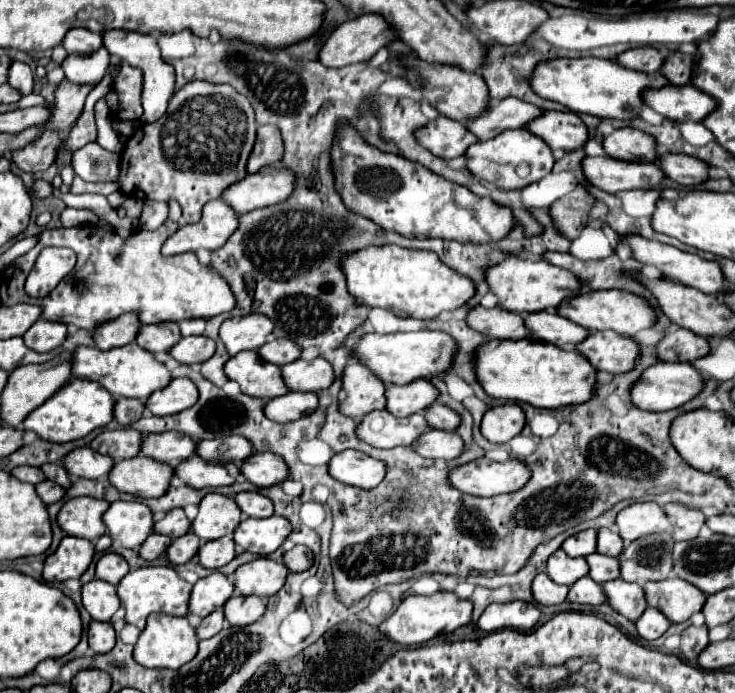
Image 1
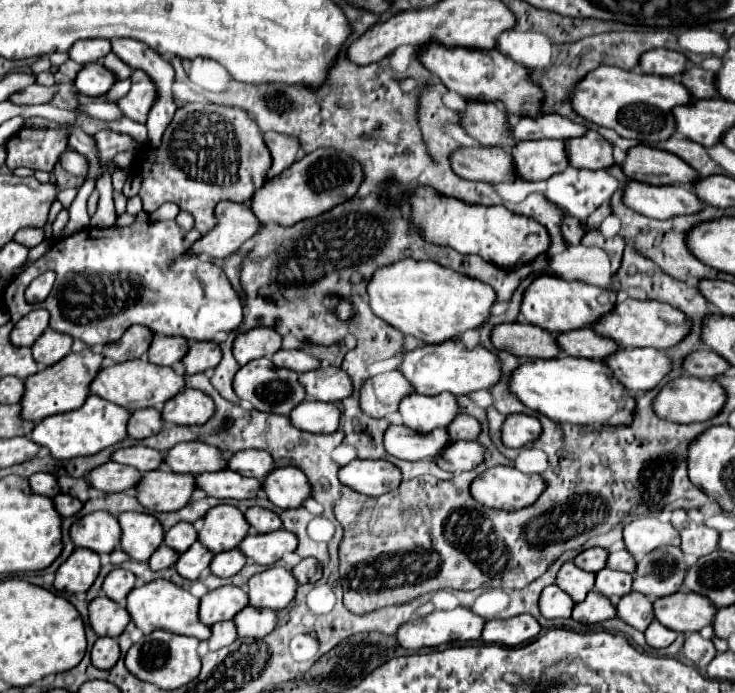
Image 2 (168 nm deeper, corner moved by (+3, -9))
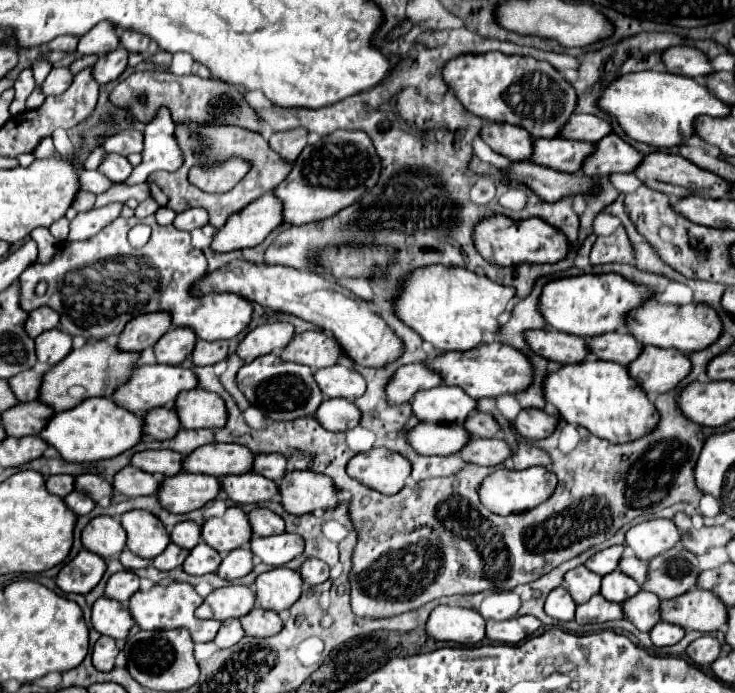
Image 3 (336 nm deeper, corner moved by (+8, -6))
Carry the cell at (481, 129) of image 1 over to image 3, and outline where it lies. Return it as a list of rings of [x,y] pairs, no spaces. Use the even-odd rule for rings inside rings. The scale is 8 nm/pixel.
[[[572,114],[570,120],[564,124],[564,128],[558,132],[560,138],[568,140],[582,140],[582,142],[594,142],[602,136],[610,134],[610,122],[590,116],[590,114]]]

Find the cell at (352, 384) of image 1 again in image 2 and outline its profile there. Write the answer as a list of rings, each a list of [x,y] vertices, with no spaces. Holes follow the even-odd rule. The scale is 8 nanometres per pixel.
[[[389,371],[371,377],[361,389],[361,409],[371,417],[385,417],[399,409],[403,397],[411,395],[411,383],[401,371]]]

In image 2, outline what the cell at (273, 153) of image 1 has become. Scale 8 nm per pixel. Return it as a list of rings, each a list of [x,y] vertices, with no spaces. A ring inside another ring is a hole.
[[[267,131],[263,137],[265,137],[265,143],[267,143],[271,157],[273,157],[273,165],[267,173],[267,177],[271,179],[271,177],[279,175],[283,169],[287,169],[291,163],[297,161],[301,143],[299,143],[299,139],[295,139],[291,135],[277,133],[277,131]]]

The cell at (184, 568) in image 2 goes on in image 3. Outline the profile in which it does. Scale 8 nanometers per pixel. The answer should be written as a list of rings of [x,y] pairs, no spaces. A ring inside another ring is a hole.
[[[200,542],[190,550],[188,558],[182,564],[182,570],[194,576],[202,576],[208,572],[216,572],[220,562],[222,562],[220,554],[214,552],[214,548],[210,548],[206,542]]]

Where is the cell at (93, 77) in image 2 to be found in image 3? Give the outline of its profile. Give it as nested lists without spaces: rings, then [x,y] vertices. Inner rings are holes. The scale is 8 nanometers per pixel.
[[[118,48],[116,52],[98,58],[98,62],[92,66],[92,76],[100,86],[114,82],[126,70],[126,62],[128,62],[128,52],[124,48]]]

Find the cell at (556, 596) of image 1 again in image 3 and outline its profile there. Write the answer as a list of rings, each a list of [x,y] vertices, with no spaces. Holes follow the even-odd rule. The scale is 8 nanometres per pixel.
[[[564,586],[554,588],[544,604],[544,612],[556,620],[572,620],[574,618],[574,600],[570,598],[570,594],[566,592]]]

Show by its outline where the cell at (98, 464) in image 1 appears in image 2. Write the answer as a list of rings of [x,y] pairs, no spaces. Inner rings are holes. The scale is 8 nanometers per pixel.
[[[105,463],[89,473],[89,483],[95,489],[101,489],[105,493],[121,493],[127,489],[135,489],[137,481],[143,479],[143,473],[121,465],[121,463]]]

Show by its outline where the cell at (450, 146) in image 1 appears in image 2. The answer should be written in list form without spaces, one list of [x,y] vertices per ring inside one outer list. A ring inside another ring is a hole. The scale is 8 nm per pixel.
[[[461,147],[451,155],[451,167],[457,175],[473,181],[519,181],[519,177],[515,175],[511,151],[501,147]]]

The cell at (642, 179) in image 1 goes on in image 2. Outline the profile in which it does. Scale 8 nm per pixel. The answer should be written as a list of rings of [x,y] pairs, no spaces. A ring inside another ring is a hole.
[[[631,181],[629,187],[625,189],[623,201],[637,213],[653,219],[671,219],[703,211],[701,199],[691,189],[687,191],[687,187],[683,185],[653,187]]]

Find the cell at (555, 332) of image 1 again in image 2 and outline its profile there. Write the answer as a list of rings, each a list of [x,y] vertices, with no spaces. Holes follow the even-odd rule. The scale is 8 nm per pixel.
[[[589,327],[561,333],[561,335],[557,335],[557,343],[561,345],[565,355],[587,357],[587,359],[595,359],[595,361],[607,359],[607,355],[615,355],[615,351],[621,349],[619,343],[595,333]]]

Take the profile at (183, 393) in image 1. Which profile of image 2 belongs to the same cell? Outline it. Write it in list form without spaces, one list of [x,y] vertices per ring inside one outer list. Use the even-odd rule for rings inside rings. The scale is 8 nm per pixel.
[[[185,389],[163,407],[163,419],[175,425],[203,425],[211,419],[215,403],[211,397],[197,389]]]

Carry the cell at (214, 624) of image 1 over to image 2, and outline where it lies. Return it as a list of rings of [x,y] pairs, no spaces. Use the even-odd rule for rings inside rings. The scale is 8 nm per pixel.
[[[223,621],[223,623],[215,623],[215,627],[211,627],[211,639],[209,643],[209,651],[217,651],[221,647],[231,645],[237,639],[237,627],[233,621]]]

